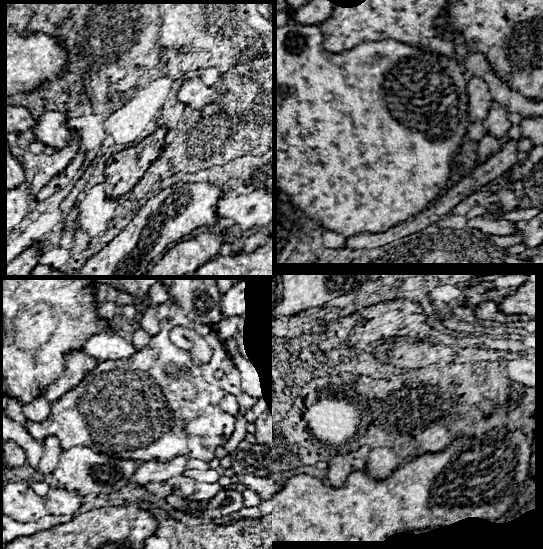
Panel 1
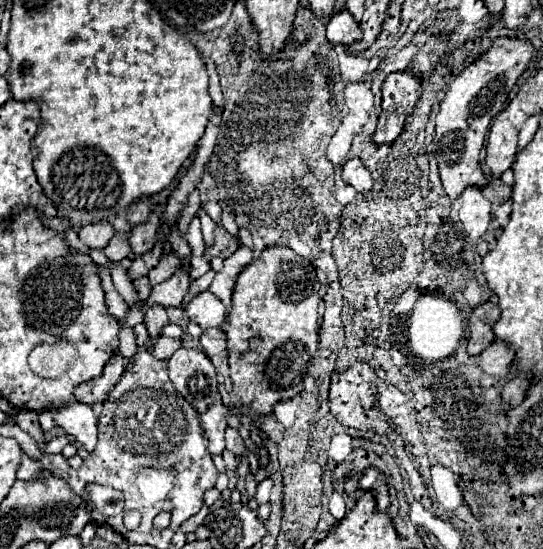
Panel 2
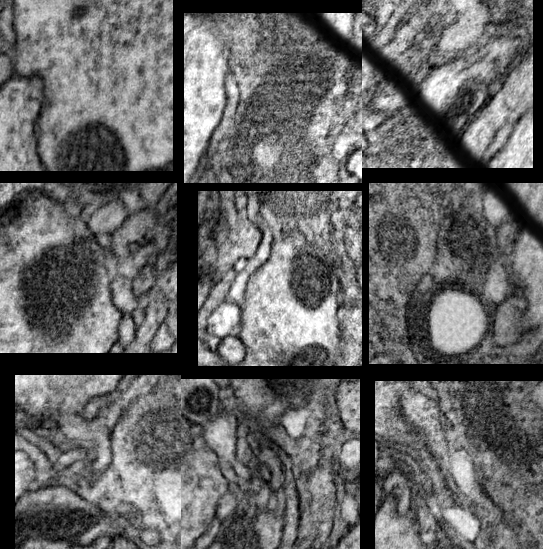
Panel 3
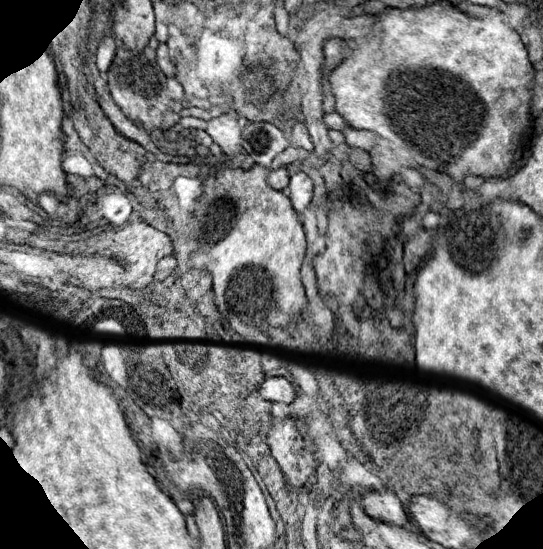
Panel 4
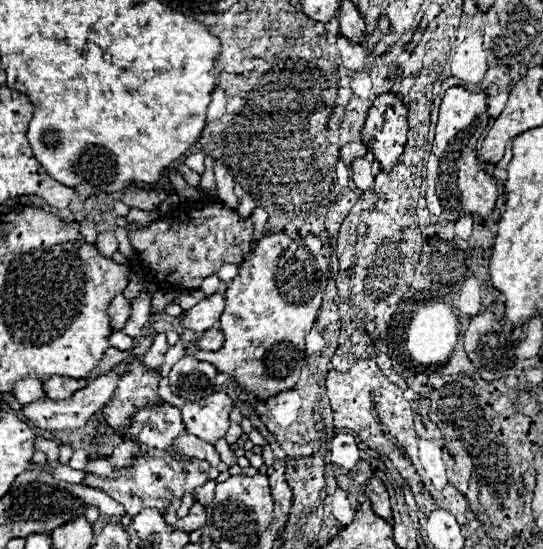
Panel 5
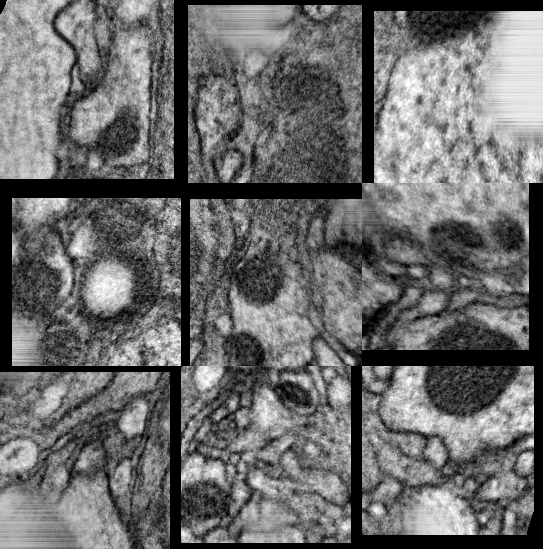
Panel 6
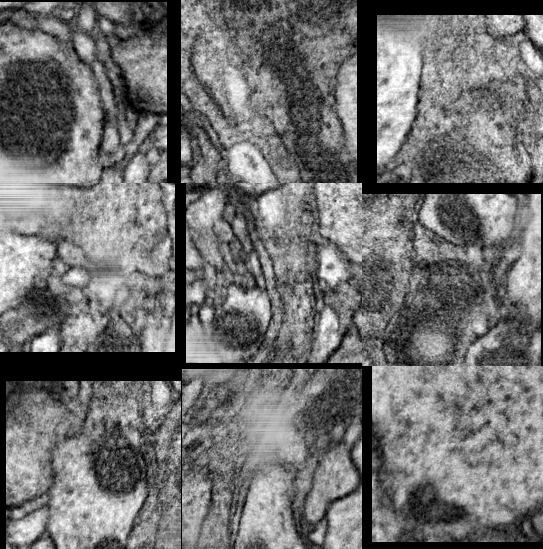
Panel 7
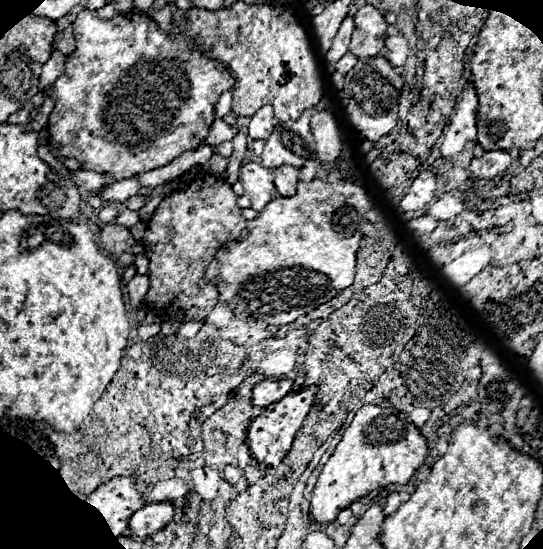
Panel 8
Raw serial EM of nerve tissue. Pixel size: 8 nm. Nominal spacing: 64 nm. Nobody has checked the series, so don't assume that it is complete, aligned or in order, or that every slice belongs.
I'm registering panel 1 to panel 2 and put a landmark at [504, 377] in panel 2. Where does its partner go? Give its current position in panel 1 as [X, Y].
[400, 473]

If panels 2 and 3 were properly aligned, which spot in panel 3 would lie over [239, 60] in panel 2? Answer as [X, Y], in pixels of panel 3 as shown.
[255, 49]

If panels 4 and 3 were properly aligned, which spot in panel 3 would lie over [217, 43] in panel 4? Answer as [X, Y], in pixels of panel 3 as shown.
[169, 503]

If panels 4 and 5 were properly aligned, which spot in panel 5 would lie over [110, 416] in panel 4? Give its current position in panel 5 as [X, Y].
[501, 261]

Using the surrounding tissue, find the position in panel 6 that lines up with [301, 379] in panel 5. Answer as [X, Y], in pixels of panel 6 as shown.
[221, 360]

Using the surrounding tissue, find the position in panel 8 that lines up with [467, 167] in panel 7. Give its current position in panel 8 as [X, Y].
[176, 362]

